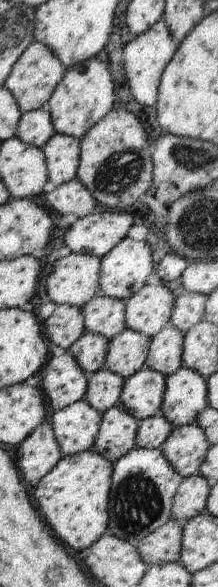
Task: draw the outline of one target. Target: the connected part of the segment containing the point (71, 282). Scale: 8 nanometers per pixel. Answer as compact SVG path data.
M72 253L58 259L46 278L46 288L51 301L57 305L83 307L100 294L101 258Z

